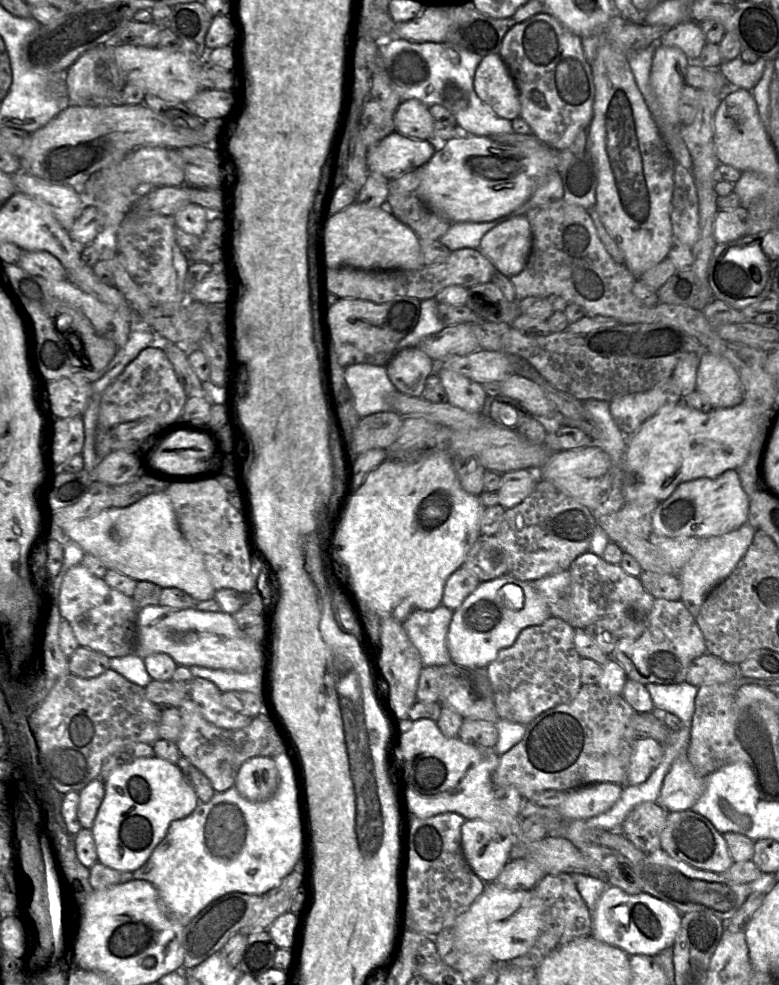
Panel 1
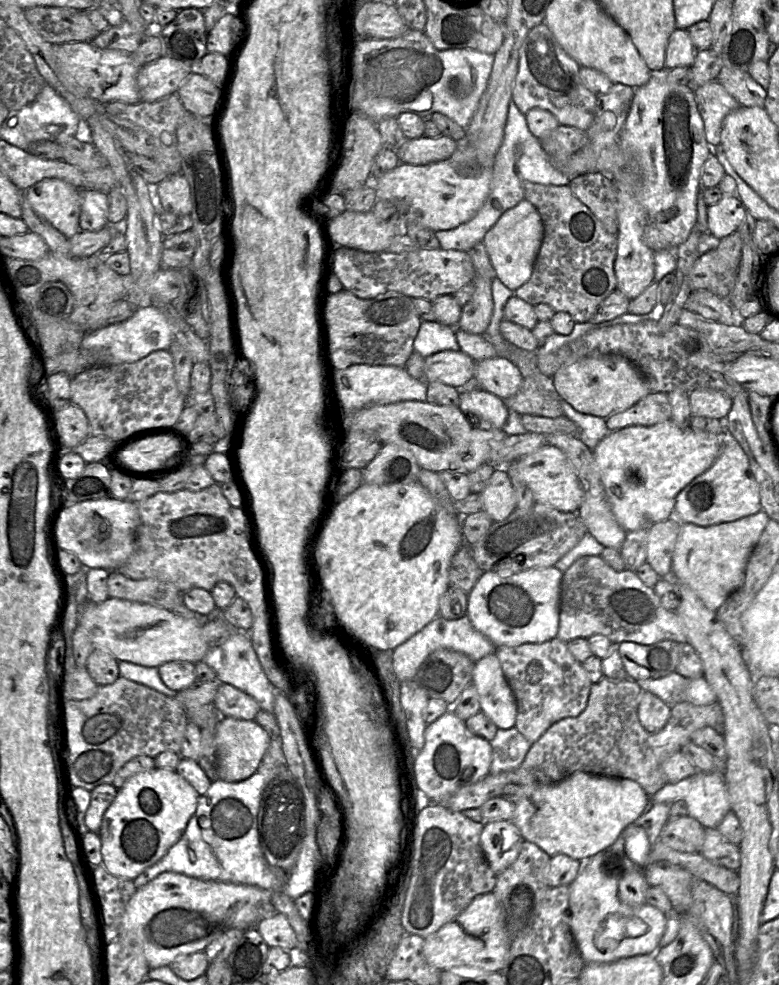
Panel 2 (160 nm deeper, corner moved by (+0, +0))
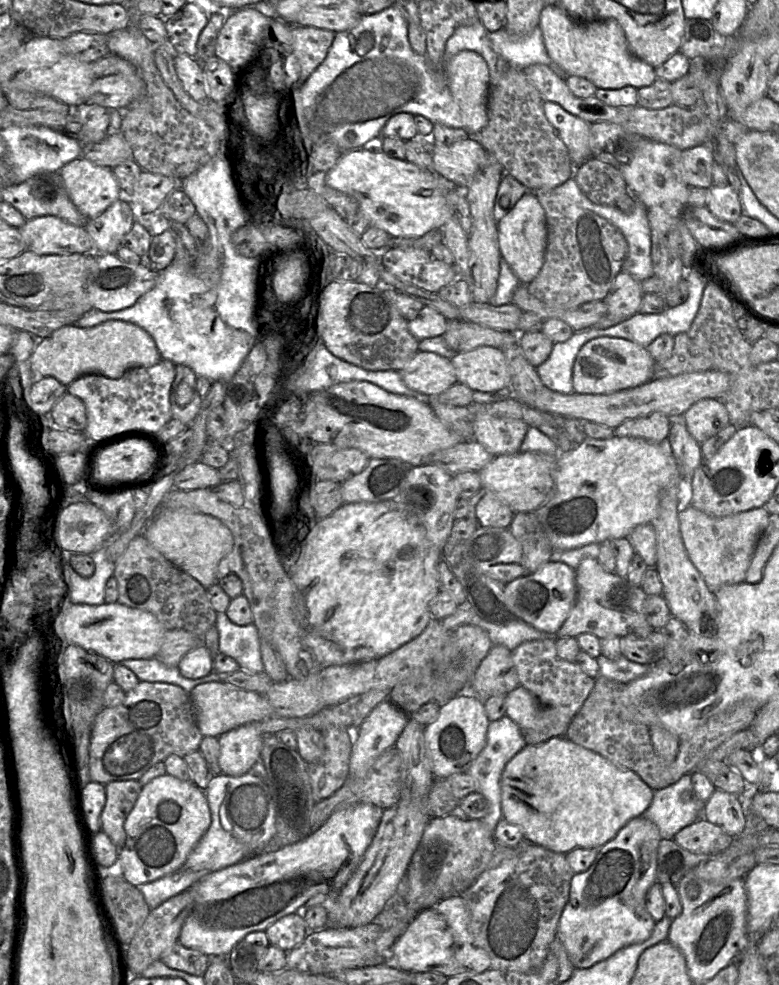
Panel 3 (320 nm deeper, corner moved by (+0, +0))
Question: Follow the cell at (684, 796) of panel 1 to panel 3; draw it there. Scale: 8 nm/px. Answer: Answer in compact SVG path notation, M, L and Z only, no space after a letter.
M644 815L629 820L616 835L599 848L590 865L583 872L575 873L570 883L569 899L560 916L556 937L562 942L569 959L576 969L590 968L620 949L647 940L656 921L646 909L646 894L655 883L657 856L662 837L657 825Z

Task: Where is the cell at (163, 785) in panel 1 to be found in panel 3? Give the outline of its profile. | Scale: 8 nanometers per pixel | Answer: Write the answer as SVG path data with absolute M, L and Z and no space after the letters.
M169 774L153 779L143 786L124 824L126 841L118 852L123 878L136 887L177 871L210 824L211 812L204 791Z

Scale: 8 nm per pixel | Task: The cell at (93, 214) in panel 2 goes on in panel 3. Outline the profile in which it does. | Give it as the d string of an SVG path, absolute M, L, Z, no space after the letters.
M122 197L99 216L88 220L85 227L98 254L115 254L133 223L134 206Z

